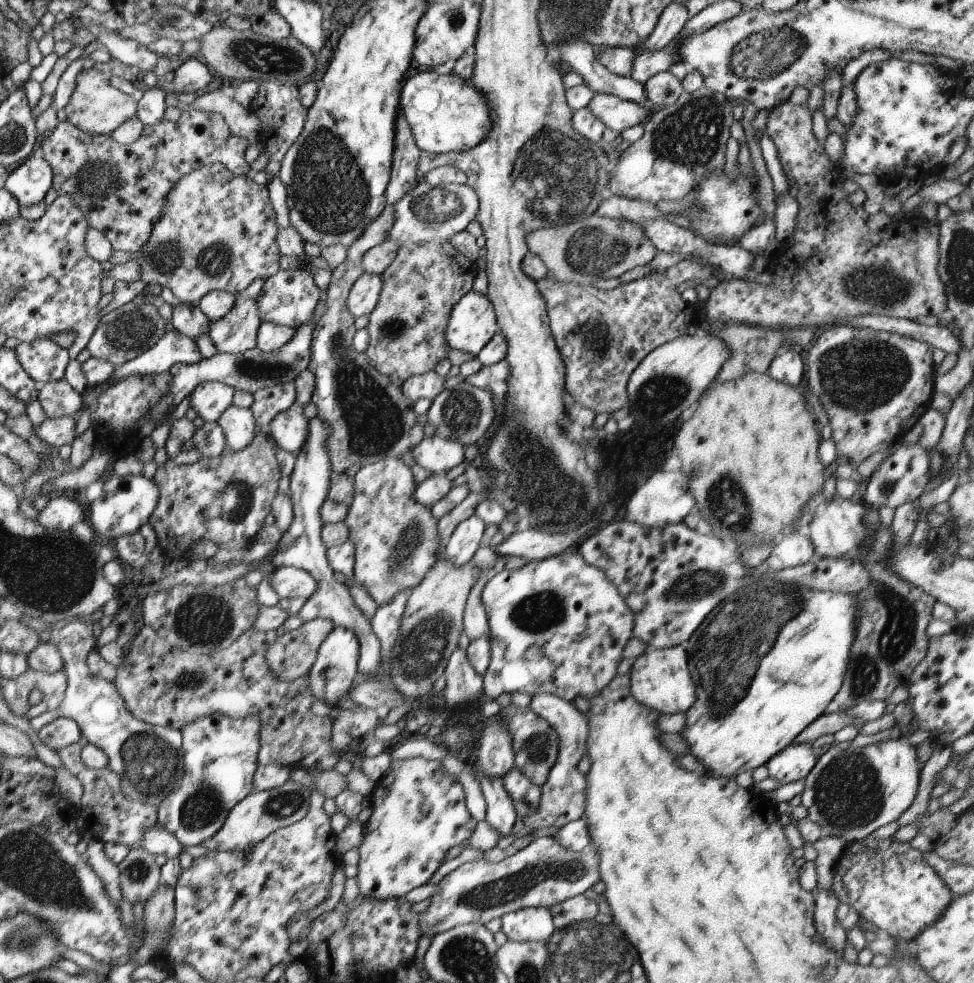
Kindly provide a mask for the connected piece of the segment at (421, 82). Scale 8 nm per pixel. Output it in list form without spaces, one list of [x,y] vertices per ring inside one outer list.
[[[419,72],[403,82],[399,93],[399,109],[407,121],[414,143],[427,152],[465,152],[477,146],[491,130],[487,100],[457,74]]]

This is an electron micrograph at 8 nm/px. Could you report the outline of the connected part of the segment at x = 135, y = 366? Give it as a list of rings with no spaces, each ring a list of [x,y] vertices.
[[[174,329],[172,332],[165,332],[151,348],[147,348],[137,358],[115,366],[113,374],[101,384],[101,388],[107,388],[109,384],[131,374],[163,374],[167,373],[173,364],[195,364],[201,362],[201,359],[203,356],[194,340]]]

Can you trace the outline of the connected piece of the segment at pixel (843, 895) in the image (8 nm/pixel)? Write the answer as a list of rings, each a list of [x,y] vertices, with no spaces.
[[[867,835],[846,845],[836,864],[831,888],[839,903],[852,906],[859,917],[872,922],[879,934],[906,942],[915,940],[925,928],[935,924],[954,899],[949,888],[923,860],[922,853],[892,836],[875,840]]]

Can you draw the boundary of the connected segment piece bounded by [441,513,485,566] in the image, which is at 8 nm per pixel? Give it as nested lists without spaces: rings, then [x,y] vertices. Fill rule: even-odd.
[[[472,513],[455,526],[441,550],[441,557],[454,566],[463,566],[465,562],[469,562],[477,550],[483,528],[483,521]]]

